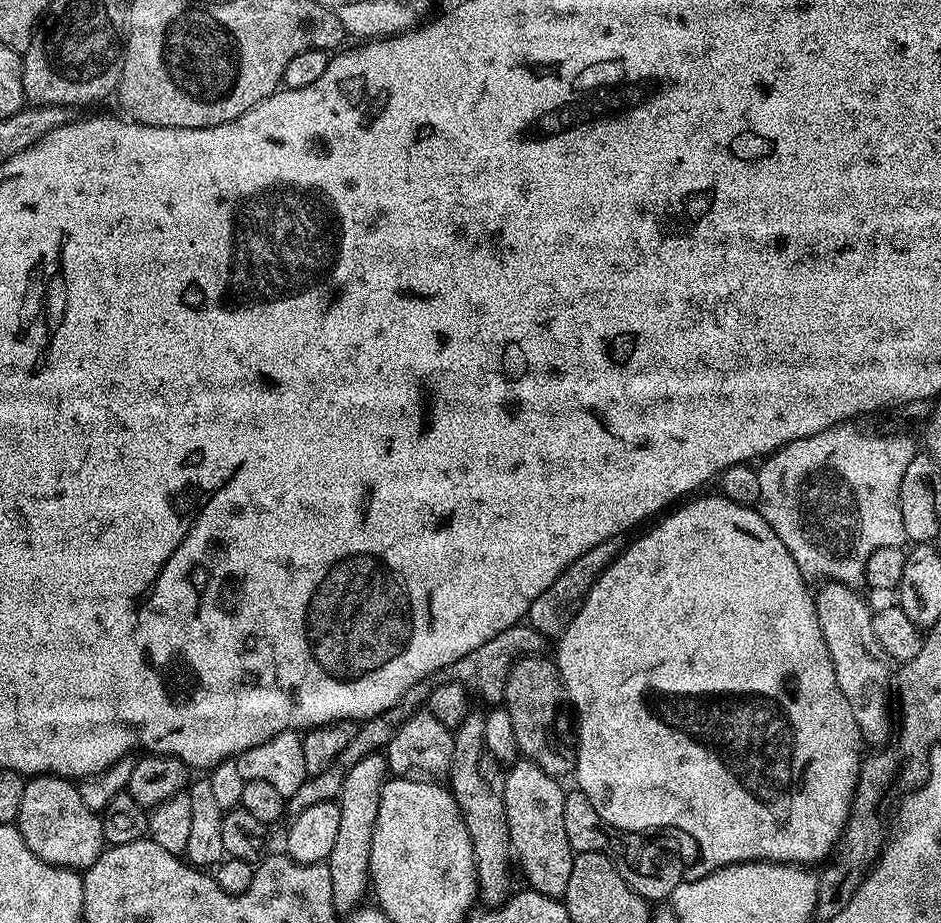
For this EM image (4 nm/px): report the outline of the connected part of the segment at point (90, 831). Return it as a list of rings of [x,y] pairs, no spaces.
[[[63,776],[31,777],[22,790],[22,806],[18,806],[14,823],[36,856],[59,868],[86,869],[106,847],[98,813],[82,802],[79,787]]]

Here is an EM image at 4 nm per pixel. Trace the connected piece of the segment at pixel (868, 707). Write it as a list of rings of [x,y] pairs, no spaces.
[[[825,579],[821,584],[824,585],[814,592],[818,626],[822,626],[826,650],[830,650],[838,686],[846,694],[850,710],[854,710],[861,741],[865,745],[883,745],[894,732],[894,716],[888,713],[888,691],[894,688],[894,668],[882,646],[878,646],[878,638],[874,638],[873,609],[868,608],[853,585],[832,579]]]

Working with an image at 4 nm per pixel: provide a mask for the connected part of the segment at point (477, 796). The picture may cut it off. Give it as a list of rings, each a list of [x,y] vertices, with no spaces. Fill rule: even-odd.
[[[469,710],[466,718],[454,729],[452,741],[454,742],[454,754],[450,754],[450,766],[446,777],[447,787],[452,793],[454,802],[458,802],[458,810],[462,814],[462,822],[466,822],[466,834],[470,834],[470,846],[472,847],[472,860],[476,864],[476,887],[478,900],[481,905],[495,906],[504,903],[513,891],[514,885],[508,878],[508,862],[512,862],[514,853],[510,842],[510,826],[506,822],[506,806],[501,793],[495,792],[486,784],[478,772],[478,762],[484,754],[484,739],[486,738],[486,722],[483,711]]]

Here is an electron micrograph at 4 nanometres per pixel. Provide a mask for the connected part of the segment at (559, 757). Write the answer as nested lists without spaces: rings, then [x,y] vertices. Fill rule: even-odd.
[[[544,654],[521,656],[508,671],[502,704],[508,709],[510,722],[514,722],[514,738],[520,747],[521,757],[533,760],[546,770],[546,774],[557,778],[564,778],[567,772],[568,775],[575,773],[574,720],[564,713],[564,684],[560,681],[555,659],[548,657],[547,660]]]

